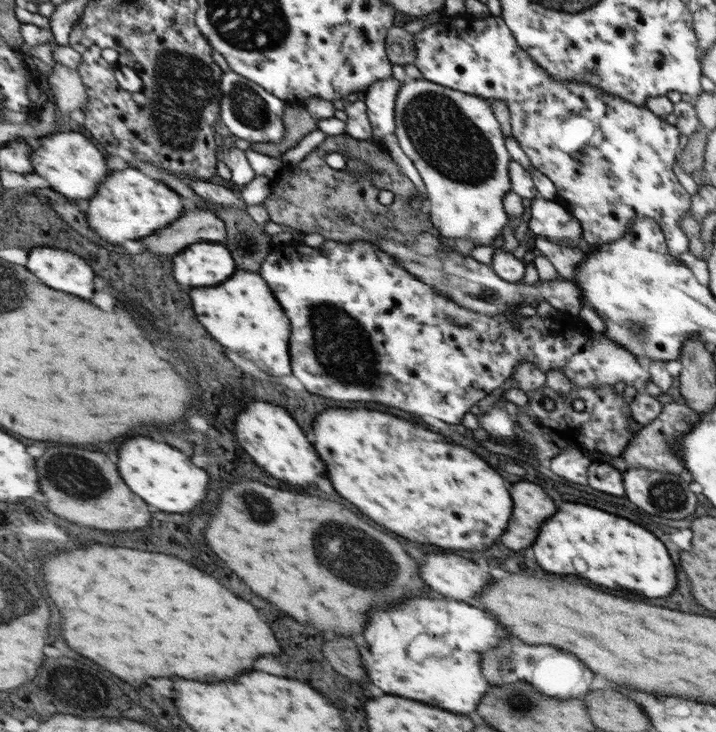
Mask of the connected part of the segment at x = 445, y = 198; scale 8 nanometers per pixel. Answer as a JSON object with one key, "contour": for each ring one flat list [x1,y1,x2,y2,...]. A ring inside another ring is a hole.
{"contour":[[428,79,405,80,394,100,394,132,399,148,416,168,429,200,428,215,433,229,447,238,467,238,481,246,491,245,493,238,507,224,501,198,511,188,507,178,509,154,503,146,503,133,489,107,488,100,464,91,429,82]]}

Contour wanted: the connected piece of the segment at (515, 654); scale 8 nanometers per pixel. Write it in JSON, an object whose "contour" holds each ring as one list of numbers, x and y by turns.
{"contour":[[501,640,493,650,481,654,481,670,485,670,484,676,489,678,490,686,525,682,537,692,557,699,581,698,579,694,585,694,592,681,591,672,573,654,553,646,531,646,517,640]]}

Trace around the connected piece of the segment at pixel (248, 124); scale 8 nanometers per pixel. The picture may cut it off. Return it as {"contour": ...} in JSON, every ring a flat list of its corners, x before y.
{"contour":[[233,72,225,73,221,88,224,100,221,101,221,121,231,130,232,134,247,142,283,142,287,138,285,130,285,109,289,102,271,94,260,84]]}

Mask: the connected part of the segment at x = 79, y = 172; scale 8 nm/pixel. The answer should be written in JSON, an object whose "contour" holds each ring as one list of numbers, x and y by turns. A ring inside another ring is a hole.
{"contour":[[63,130,47,134,39,139,39,145,33,148,33,166,35,173,51,182,53,190,65,198,91,198,99,182,104,184,112,171,107,171,107,162,103,154,87,135,79,131]]}

